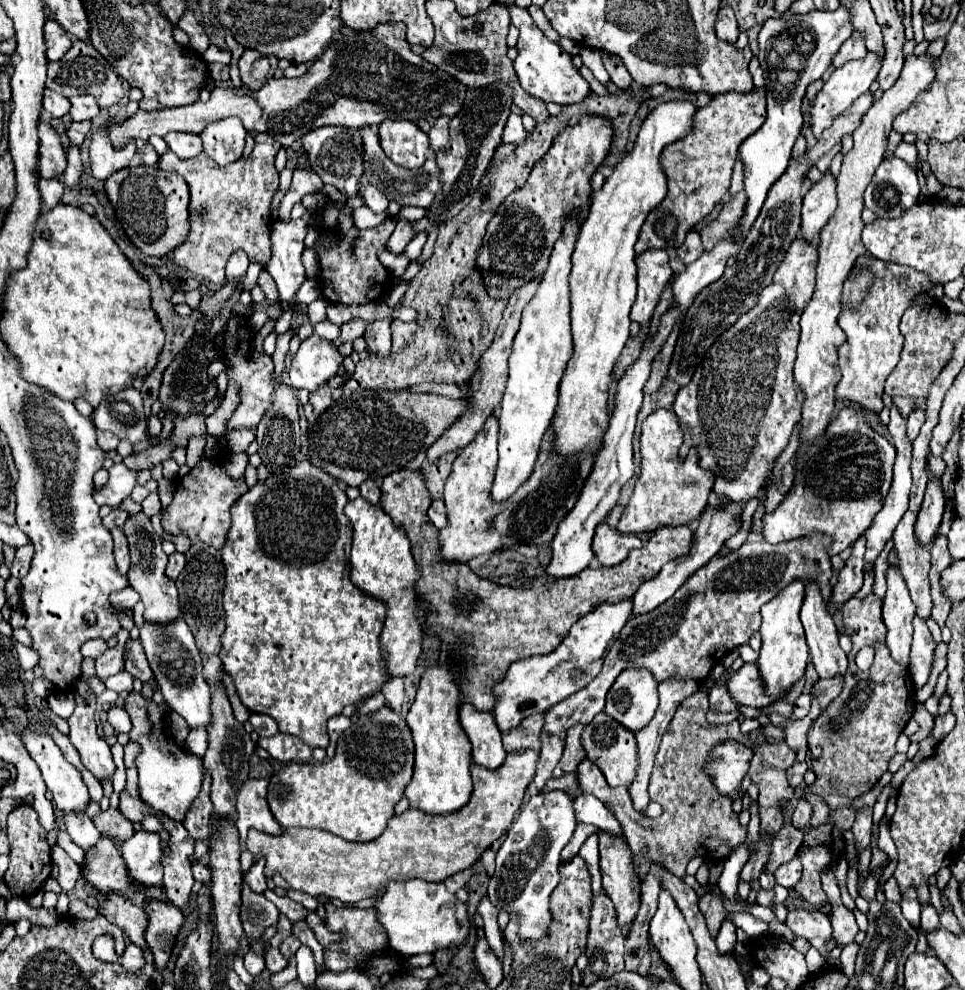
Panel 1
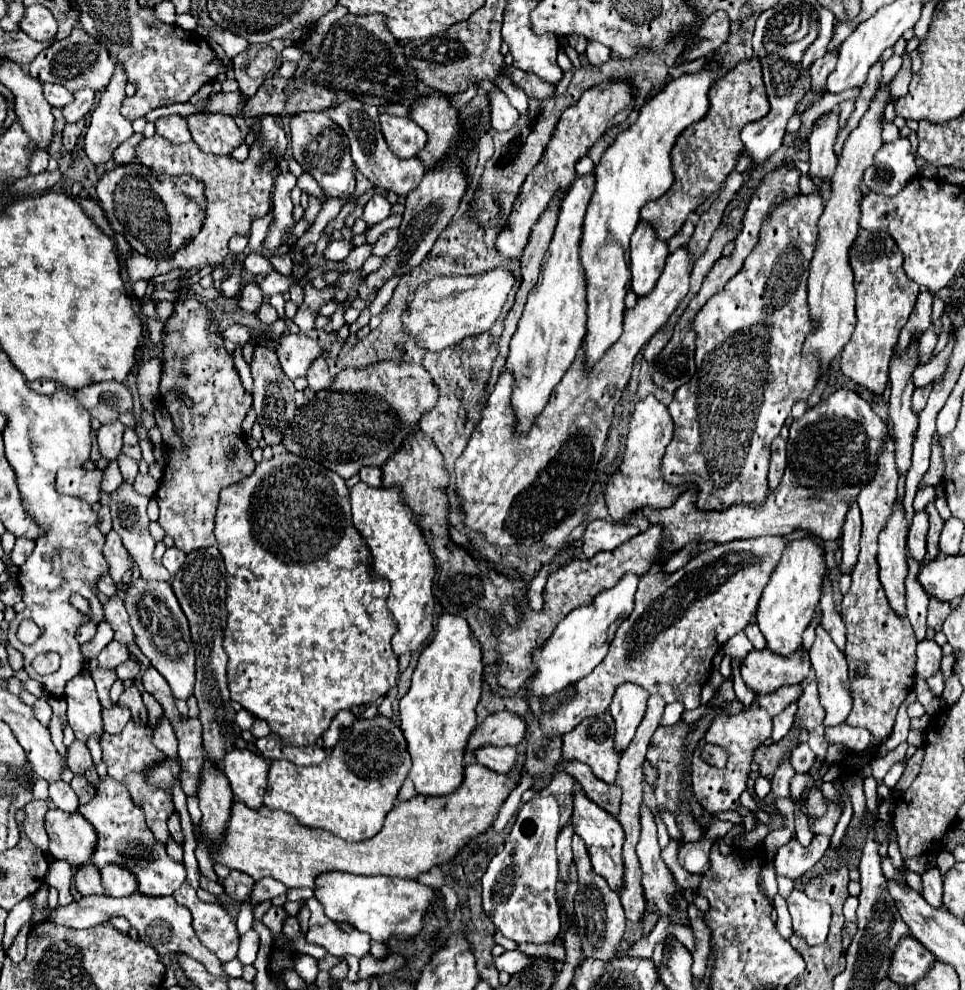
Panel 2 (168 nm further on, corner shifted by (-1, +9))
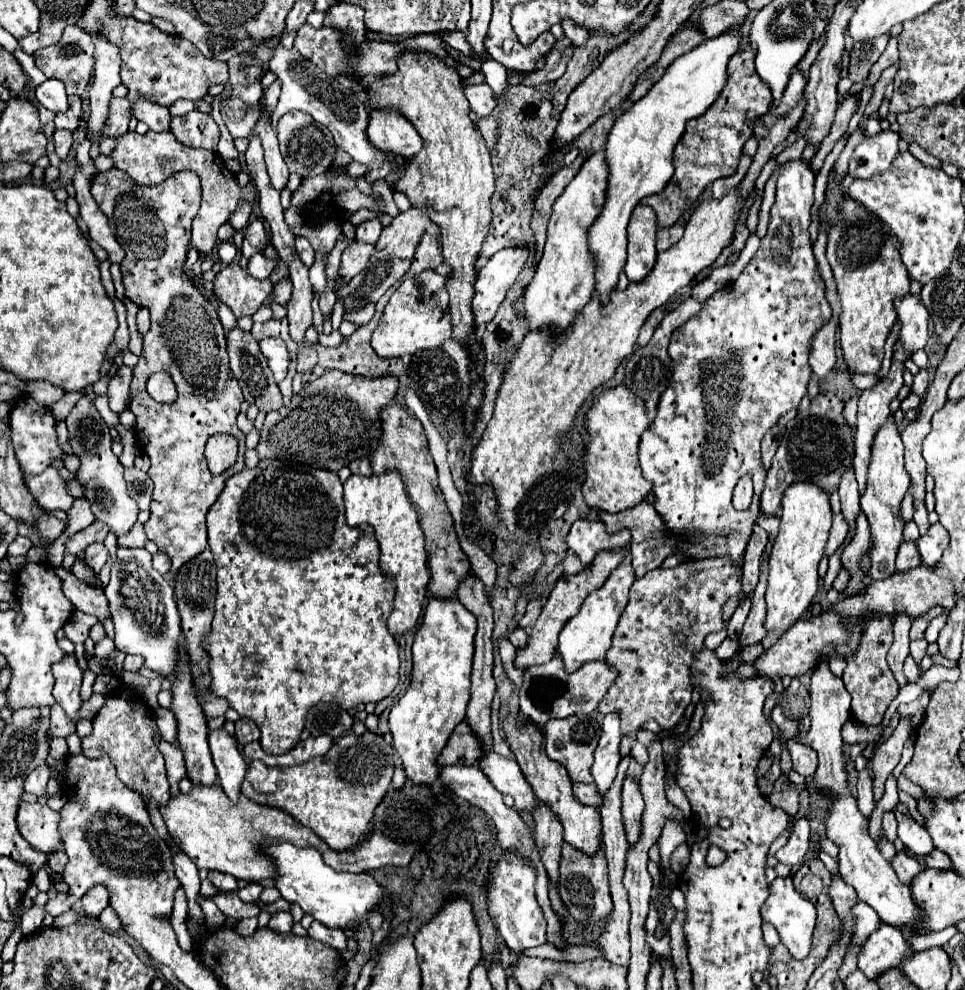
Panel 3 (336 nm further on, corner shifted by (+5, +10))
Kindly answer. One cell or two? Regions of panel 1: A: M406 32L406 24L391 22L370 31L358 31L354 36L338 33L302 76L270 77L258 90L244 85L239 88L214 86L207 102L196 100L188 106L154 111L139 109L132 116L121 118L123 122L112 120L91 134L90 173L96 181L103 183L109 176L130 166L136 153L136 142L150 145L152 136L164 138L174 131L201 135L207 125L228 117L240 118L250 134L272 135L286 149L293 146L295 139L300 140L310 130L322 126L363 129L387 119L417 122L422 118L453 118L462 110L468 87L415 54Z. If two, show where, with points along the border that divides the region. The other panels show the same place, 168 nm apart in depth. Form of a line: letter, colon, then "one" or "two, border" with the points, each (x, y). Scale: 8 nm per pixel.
A: two, border (108, 123), (107, 136), (114, 146), (124, 146), (130, 140), (134, 143)

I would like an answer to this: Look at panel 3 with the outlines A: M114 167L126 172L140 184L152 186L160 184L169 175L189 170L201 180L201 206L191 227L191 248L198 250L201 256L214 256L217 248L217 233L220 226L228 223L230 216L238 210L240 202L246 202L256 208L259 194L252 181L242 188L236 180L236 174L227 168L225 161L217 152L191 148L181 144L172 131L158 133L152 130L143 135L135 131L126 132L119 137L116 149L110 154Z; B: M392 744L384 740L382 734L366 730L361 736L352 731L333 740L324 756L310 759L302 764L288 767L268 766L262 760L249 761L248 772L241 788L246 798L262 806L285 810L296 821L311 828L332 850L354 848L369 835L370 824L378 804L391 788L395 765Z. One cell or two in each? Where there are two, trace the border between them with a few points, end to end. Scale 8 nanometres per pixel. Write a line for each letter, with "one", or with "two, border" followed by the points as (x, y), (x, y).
A: one
B: one

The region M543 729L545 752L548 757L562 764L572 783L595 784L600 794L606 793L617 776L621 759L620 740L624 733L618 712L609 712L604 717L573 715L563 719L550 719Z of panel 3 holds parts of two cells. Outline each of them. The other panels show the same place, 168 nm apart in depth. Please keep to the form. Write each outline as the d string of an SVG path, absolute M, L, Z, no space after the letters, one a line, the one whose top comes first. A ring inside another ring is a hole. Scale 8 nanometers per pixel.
M618 712L600 717L602 732L598 746L594 749L594 761L591 774L593 784L599 788L600 794L606 793L617 776L617 769L621 759L620 740L624 733L621 729L621 720Z
M573 715L563 719L550 719L542 729L548 757L566 768L572 783L592 784L593 754L602 732L600 716Z

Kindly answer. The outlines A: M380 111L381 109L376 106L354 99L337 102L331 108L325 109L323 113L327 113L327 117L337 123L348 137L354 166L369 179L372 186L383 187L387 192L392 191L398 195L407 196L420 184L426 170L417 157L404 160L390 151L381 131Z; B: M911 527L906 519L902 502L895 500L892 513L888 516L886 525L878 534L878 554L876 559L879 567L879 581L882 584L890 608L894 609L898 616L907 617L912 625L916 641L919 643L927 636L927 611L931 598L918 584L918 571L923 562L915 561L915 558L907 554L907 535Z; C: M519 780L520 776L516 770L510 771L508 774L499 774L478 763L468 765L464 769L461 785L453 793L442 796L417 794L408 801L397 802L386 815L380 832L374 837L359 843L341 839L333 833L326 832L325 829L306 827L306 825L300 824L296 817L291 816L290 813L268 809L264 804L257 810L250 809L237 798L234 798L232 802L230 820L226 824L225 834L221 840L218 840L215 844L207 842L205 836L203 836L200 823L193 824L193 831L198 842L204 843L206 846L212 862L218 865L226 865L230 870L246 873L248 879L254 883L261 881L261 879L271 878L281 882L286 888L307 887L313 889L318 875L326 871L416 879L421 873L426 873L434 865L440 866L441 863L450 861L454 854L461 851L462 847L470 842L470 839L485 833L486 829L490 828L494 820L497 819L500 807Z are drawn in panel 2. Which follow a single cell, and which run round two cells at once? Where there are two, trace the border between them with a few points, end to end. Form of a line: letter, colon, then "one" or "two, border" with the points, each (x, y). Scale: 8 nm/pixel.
A: one
B: two, border (907, 555), (908, 569), (904, 579), (906, 616)
C: one

